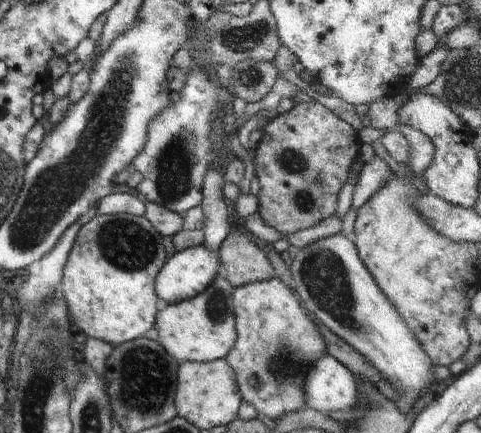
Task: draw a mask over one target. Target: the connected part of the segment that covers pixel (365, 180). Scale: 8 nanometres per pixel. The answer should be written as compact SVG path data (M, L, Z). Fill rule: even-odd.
M378 155L371 158L367 164L364 164L359 174L357 185L353 191L351 208L355 210L361 208L393 176L394 174L385 160Z

